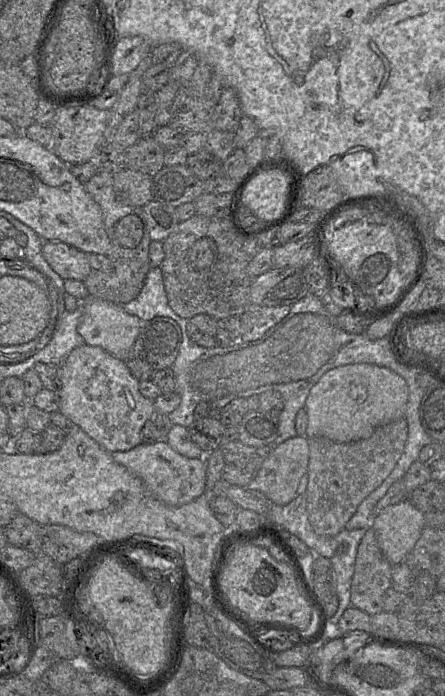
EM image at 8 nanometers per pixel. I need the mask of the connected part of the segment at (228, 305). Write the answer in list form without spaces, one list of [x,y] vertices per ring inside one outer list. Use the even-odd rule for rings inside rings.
[[[194,215],[177,224],[163,241],[165,257],[161,263],[163,283],[168,304],[180,317],[190,319],[197,314],[207,314],[215,320],[239,316],[249,303],[253,278],[248,273],[251,257],[244,251],[244,239],[234,230],[226,218]]]

